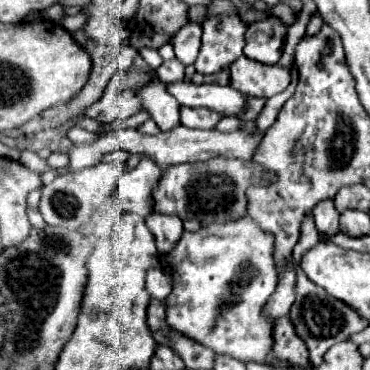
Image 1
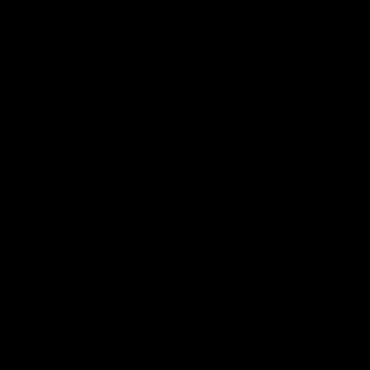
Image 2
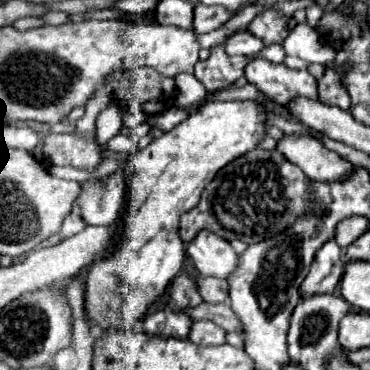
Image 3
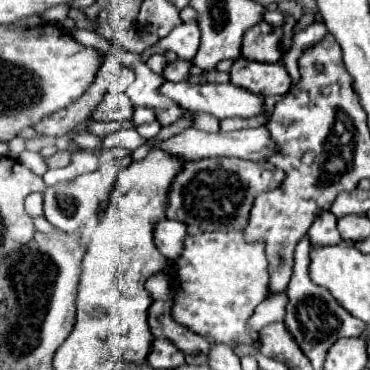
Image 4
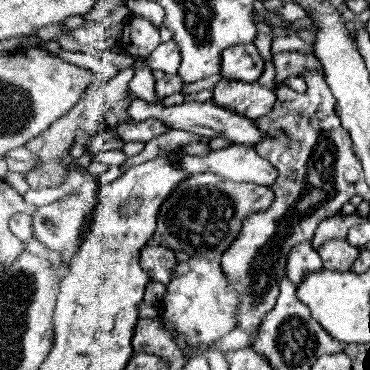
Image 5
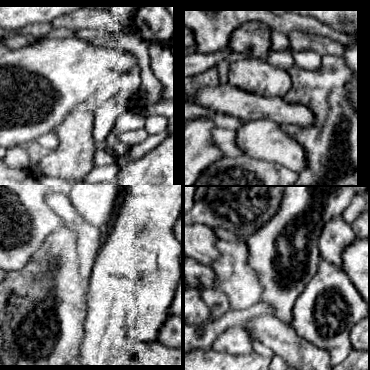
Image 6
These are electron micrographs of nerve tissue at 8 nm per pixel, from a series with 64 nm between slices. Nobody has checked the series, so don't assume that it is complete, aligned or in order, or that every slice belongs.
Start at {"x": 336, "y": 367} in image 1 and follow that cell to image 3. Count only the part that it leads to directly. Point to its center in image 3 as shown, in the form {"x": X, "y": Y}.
{"x": 357, "y": 331}

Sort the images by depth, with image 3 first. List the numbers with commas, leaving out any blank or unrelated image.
3, 6, 5, 4, 1

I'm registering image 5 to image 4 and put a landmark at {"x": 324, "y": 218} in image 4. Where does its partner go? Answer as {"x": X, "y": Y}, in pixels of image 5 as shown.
{"x": 306, "y": 239}

